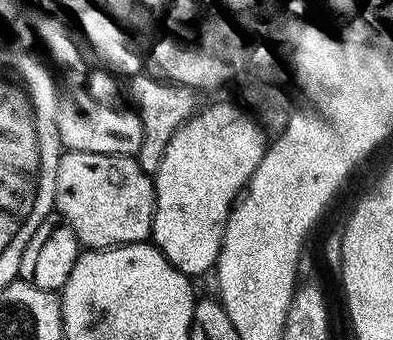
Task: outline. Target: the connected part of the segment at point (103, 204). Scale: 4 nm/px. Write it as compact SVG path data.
M133 155L65 157L57 166L52 208L65 220L81 249L111 249L127 241L144 241L152 238L159 227L159 181Z

